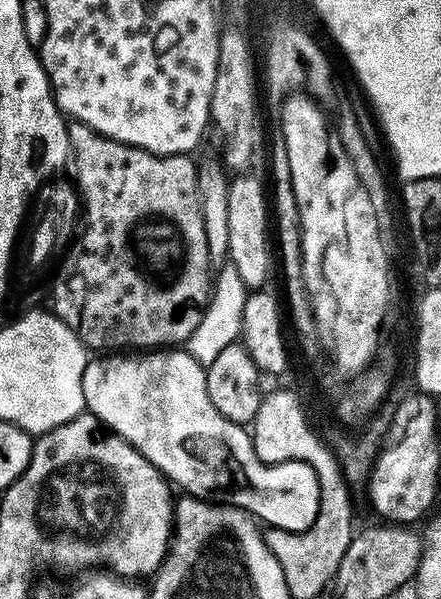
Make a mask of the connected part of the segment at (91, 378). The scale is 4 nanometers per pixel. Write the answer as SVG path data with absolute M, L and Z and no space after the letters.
M160 347L155 351L116 351L111 355L96 355L89 360L87 367L82 375L82 395L84 396L84 404L87 412L93 413L100 420L101 425L105 429L117 433L123 441L132 444L142 456L149 461L156 469L164 474L165 478L173 486L181 485L185 494L193 497L203 497L205 499L215 498L216 489L224 489L224 493L229 502L233 505L239 505L242 509L247 509L257 522L263 523L265 526L273 529L281 529L282 531L290 531L291 533L300 533L309 529L314 519L317 518L318 507L320 506L320 484L318 483L317 473L312 465L300 461L277 461L269 463L263 461L256 454L256 445L252 442L252 437L247 432L245 426L236 425L230 419L226 419L218 411L218 407L214 407L214 403L210 403L210 395L206 391L206 369L193 359L187 351L180 347Z

